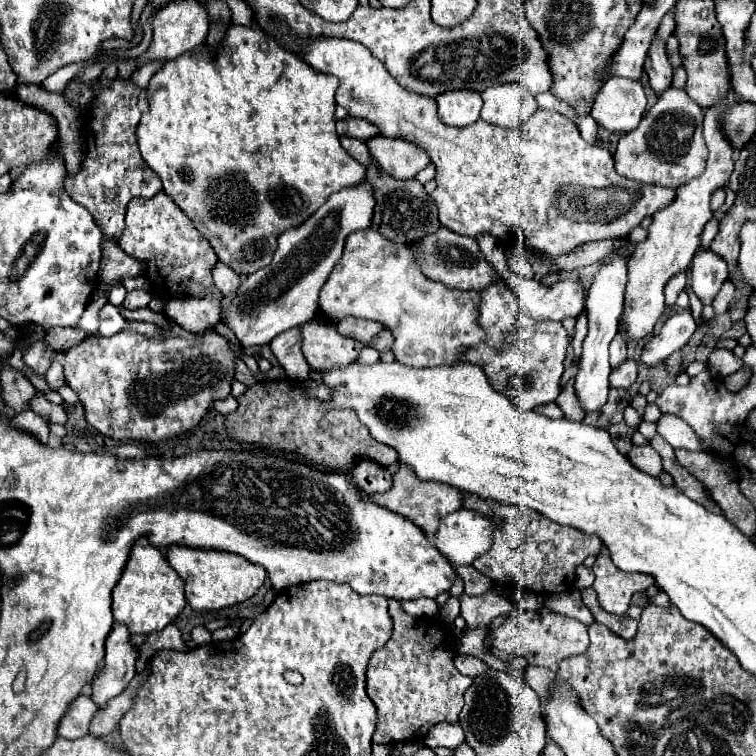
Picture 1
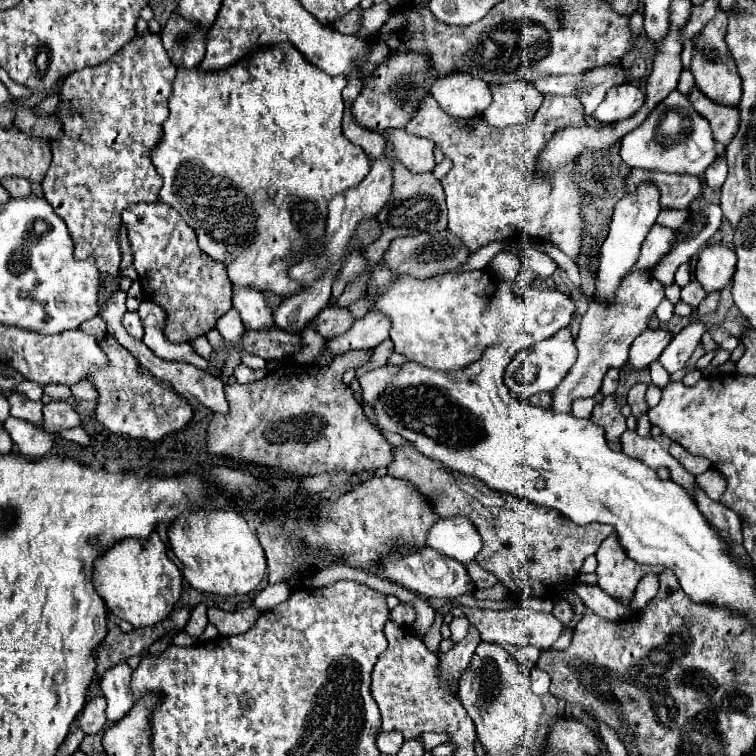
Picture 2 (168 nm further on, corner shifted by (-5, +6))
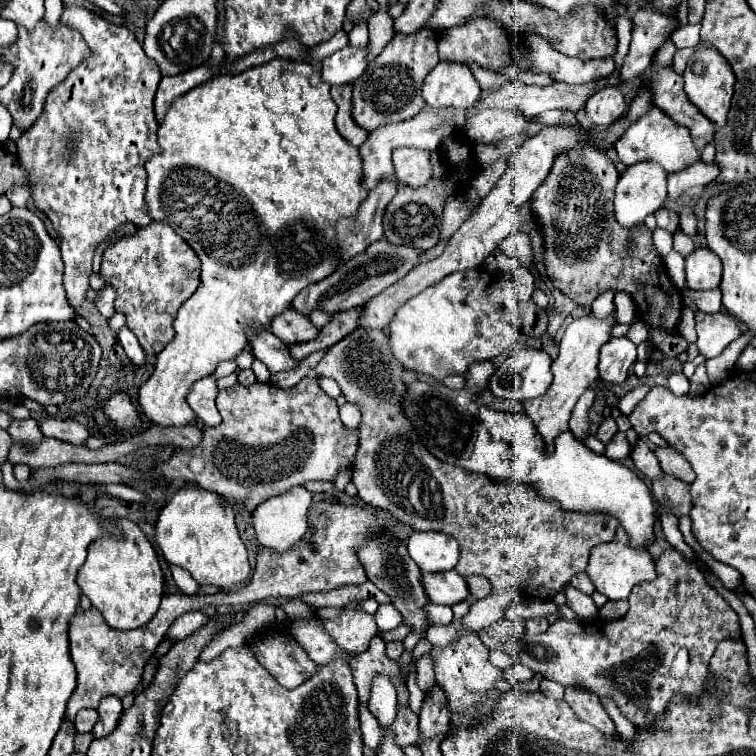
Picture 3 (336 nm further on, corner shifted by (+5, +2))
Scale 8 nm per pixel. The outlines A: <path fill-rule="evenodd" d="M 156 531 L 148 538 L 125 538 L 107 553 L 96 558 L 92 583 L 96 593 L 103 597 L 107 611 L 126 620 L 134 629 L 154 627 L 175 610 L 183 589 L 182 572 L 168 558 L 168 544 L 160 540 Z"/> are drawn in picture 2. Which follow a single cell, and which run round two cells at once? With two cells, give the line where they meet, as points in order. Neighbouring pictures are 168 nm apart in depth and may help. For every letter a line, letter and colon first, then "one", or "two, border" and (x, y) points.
A: one

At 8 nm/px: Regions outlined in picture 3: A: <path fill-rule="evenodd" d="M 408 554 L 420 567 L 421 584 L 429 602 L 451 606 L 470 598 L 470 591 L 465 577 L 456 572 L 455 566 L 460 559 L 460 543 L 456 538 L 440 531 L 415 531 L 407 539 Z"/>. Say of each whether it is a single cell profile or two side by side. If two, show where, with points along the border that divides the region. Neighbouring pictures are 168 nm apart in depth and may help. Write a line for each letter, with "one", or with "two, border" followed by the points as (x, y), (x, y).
A: two, border (454, 569), (437, 571), (421, 573)

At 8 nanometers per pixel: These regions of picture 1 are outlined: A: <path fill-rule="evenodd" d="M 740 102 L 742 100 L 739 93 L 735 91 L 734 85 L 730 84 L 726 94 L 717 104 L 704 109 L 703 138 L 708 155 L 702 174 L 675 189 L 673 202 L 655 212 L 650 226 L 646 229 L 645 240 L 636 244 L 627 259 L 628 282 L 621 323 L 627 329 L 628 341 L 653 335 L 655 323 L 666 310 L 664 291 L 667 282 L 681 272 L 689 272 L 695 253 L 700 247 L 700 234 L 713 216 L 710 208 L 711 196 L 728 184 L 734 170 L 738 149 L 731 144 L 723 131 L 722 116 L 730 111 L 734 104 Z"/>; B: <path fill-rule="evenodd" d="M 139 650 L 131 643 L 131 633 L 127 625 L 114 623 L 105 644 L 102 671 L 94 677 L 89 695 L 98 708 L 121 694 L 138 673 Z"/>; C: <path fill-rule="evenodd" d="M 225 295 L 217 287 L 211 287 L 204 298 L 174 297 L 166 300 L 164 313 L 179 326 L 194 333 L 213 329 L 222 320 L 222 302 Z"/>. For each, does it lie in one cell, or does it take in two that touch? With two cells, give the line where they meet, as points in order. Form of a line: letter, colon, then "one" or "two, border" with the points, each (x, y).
A: one
B: one
C: one

